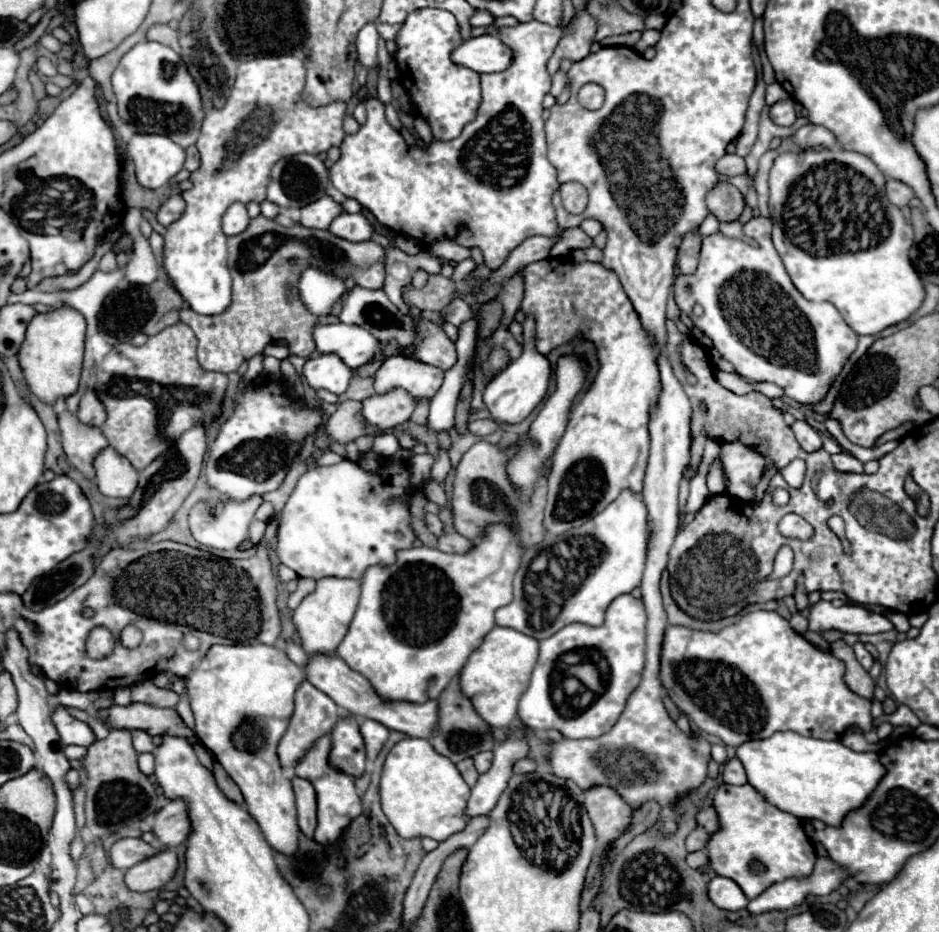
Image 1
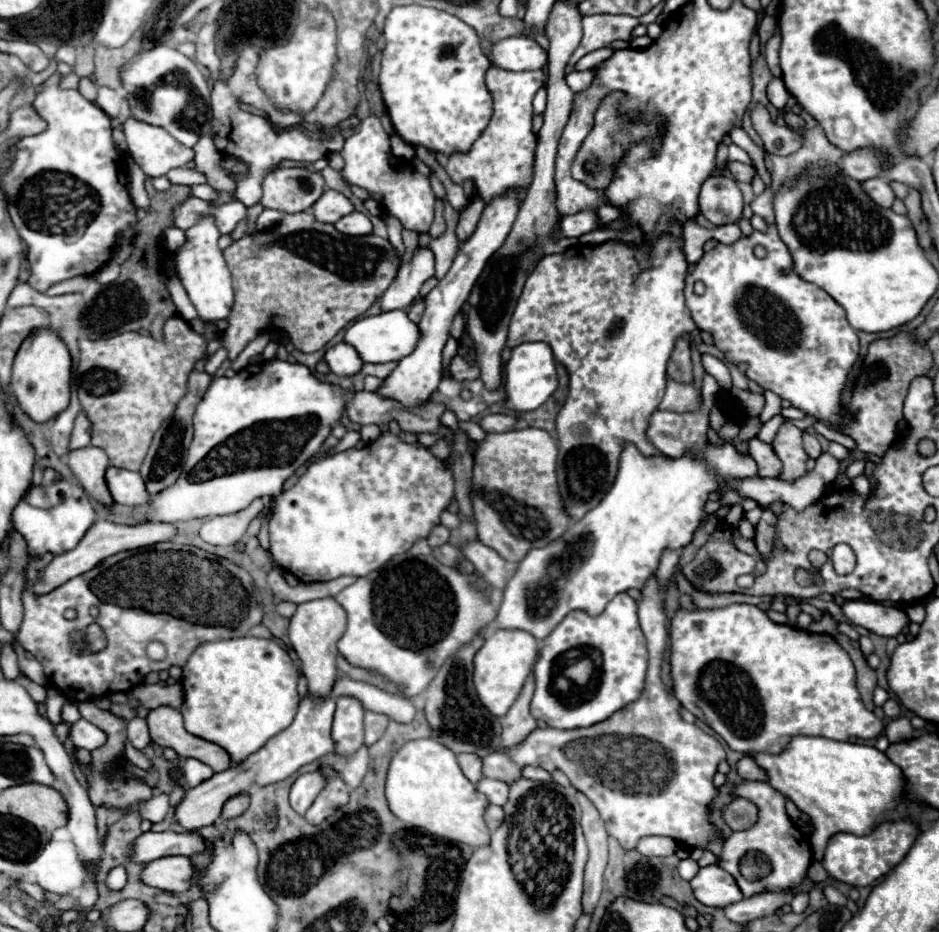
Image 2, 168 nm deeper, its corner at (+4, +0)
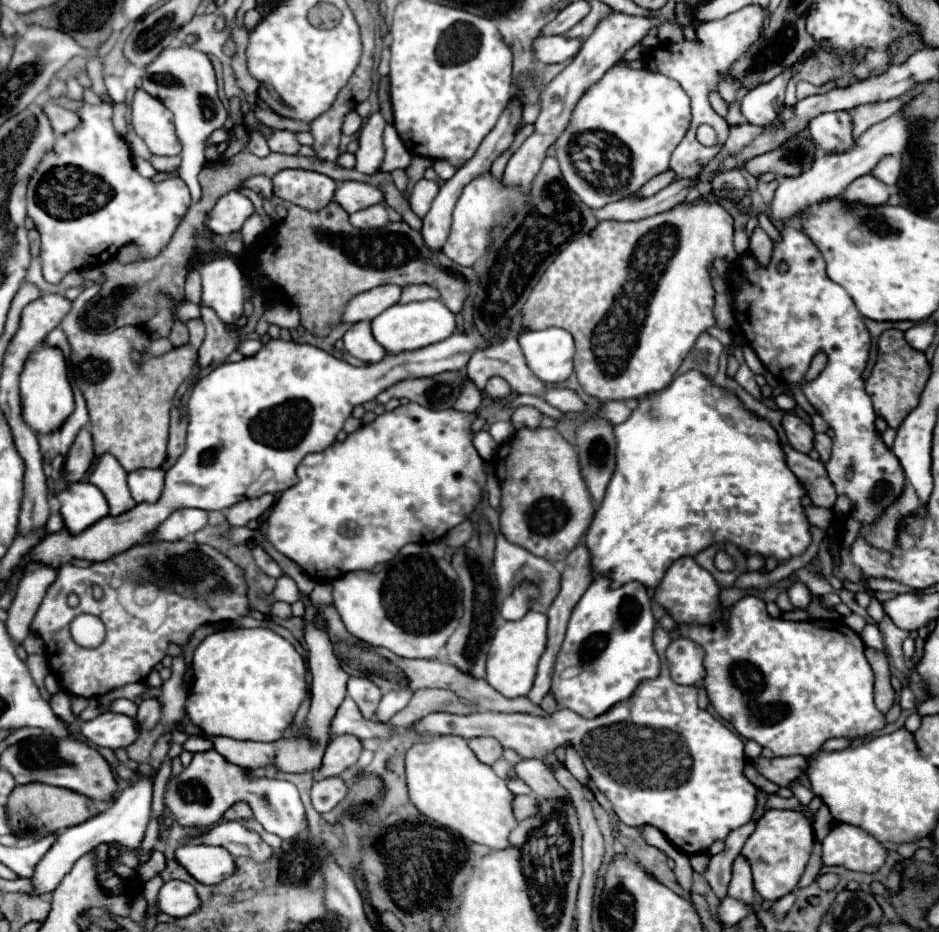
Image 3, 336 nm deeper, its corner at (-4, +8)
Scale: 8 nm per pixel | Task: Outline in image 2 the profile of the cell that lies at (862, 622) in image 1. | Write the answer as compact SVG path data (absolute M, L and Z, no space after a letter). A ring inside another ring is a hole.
M866 599L846 601L842 613L852 625L860 625L882 637L896 637L908 623L908 617L900 607L884 607Z

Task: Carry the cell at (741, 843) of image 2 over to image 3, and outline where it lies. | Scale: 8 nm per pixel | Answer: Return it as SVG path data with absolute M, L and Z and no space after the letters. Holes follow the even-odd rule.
M766 811L756 825L756 831L748 837L742 855L748 857L754 875L756 891L768 899L778 901L780 897L792 893L804 873L804 867L810 859L810 851L814 845L812 823L804 819L804 815L796 811Z

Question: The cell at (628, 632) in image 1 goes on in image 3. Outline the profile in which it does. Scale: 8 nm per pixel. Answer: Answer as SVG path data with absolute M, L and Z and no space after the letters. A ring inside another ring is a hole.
M608 575L596 577L572 611L566 639L556 659L552 677L552 695L556 703L560 707L576 711L582 717L598 717L612 705L630 699L640 681L656 679L656 675L660 673L660 659L652 645L654 625L656 619L652 615L652 601L642 583L630 581L612 589Z

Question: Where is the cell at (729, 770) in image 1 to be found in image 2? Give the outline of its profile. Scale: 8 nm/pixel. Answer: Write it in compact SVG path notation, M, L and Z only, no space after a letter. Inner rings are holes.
M744 755L738 763L736 763L736 773L738 773L738 777L740 779L760 779L760 781L764 781L766 779L766 775L764 775L764 771L754 763L754 759L752 757L748 757L748 755Z

